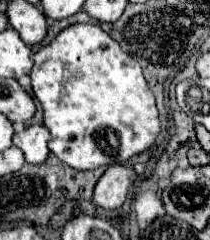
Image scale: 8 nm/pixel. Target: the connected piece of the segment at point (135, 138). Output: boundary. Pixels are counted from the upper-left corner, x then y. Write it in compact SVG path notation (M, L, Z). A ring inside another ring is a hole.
M76 23L64 29L50 45L42 47L34 55L34 69L30 79L34 95L44 109L44 125L52 135L50 151L78 171L126 163L134 155L150 149L156 141L156 135L160 133L156 99L142 75L140 63L122 51L122 47L98 25Z

